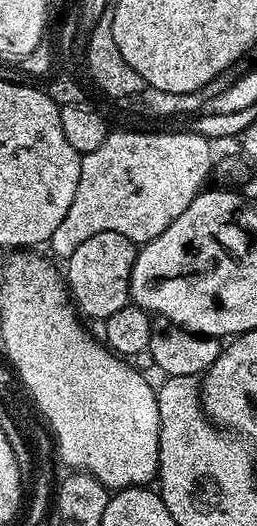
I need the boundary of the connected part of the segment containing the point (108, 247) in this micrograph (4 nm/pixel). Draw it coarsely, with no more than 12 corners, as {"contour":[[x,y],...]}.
{"contour":[[95,232],[63,277],[76,309],[103,320],[130,305],[138,247]]}

